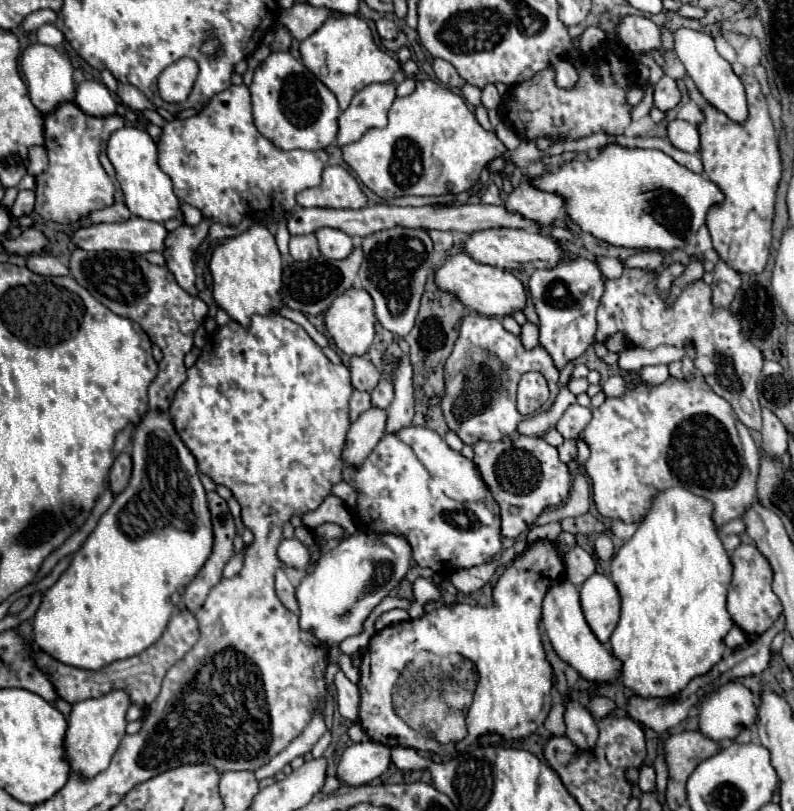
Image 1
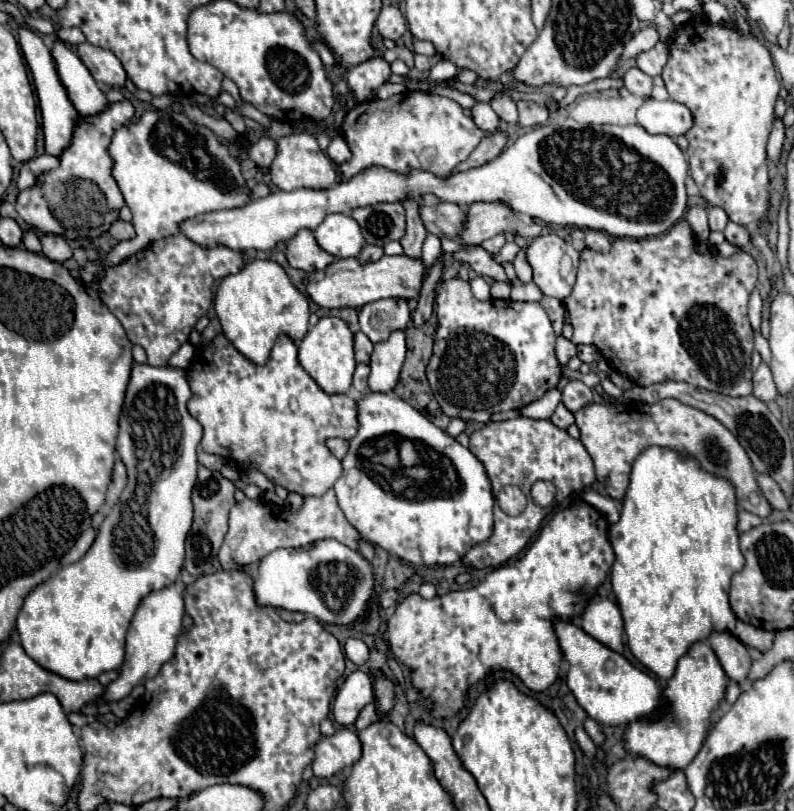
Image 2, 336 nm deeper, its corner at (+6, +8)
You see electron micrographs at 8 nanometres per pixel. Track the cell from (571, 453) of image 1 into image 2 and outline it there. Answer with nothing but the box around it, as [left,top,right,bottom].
[553,404,575,430]

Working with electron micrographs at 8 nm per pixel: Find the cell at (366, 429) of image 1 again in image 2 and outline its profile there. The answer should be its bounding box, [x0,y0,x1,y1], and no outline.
[369,330,405,392]

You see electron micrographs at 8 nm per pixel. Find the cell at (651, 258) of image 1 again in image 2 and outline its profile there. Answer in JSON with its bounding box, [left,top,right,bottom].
[585,230,611,252]

